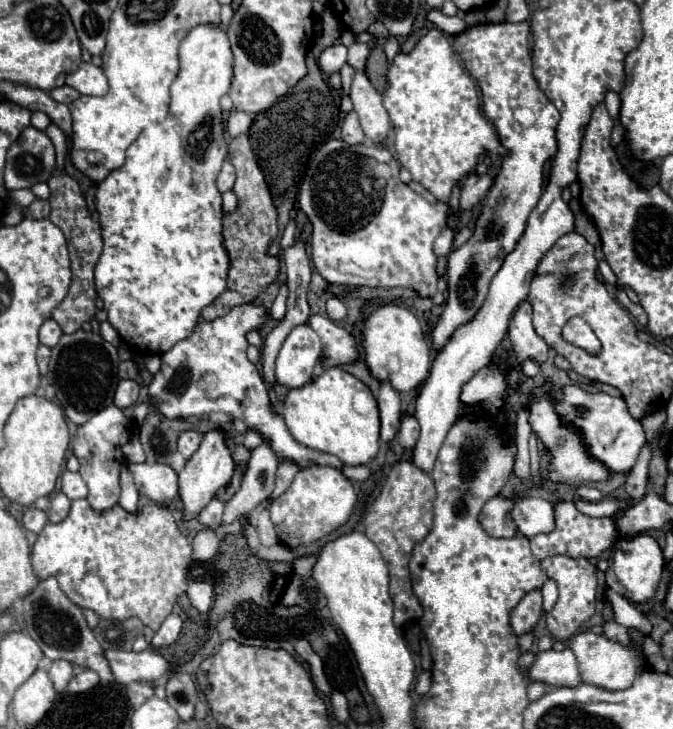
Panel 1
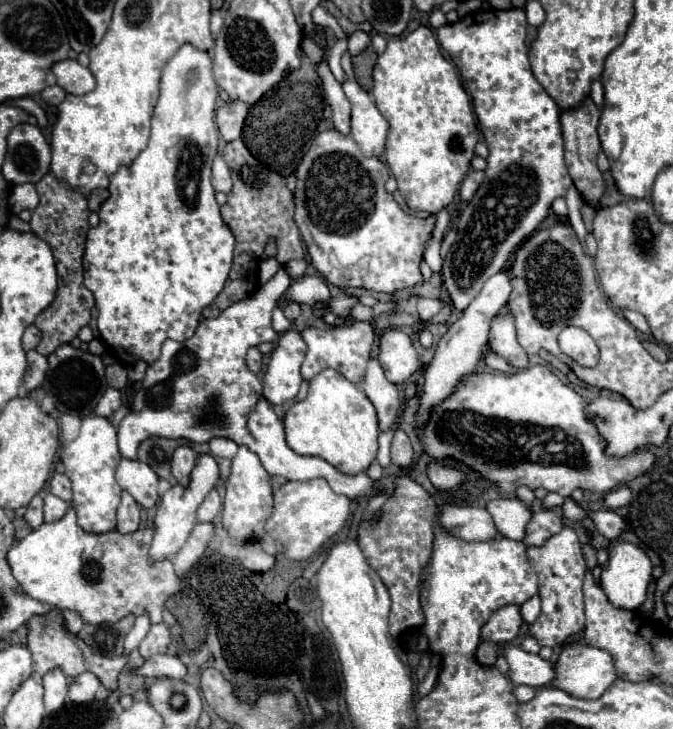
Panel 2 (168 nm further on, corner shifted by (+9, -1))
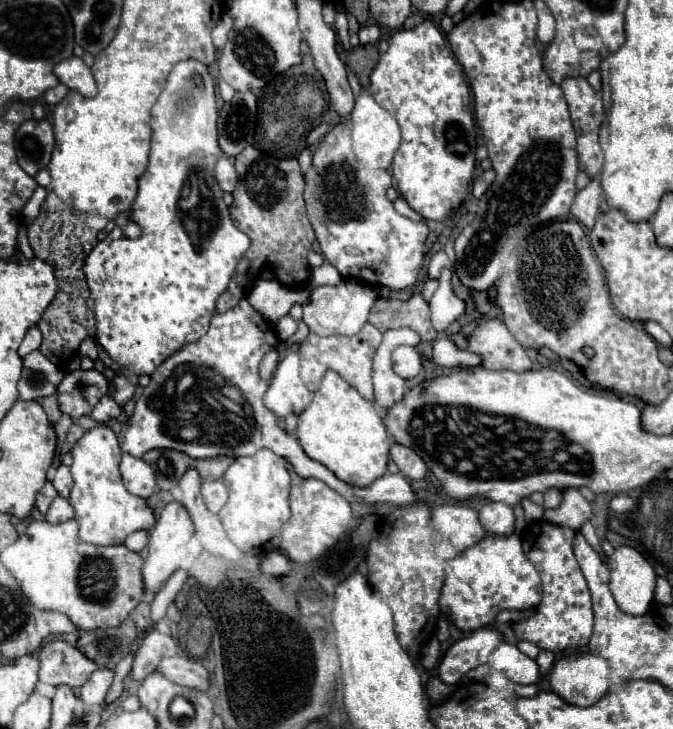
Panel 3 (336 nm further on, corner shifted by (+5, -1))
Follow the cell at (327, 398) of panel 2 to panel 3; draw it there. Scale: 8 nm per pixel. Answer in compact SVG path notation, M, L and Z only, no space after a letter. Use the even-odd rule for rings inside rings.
M335 371L325 373L319 389L313 393L311 405L299 413L297 439L305 455L329 467L341 481L349 485L367 487L377 477L387 473L391 441L381 413Z

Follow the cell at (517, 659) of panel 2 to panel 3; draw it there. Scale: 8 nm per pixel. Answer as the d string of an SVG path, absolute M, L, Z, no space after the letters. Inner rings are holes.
M501 643L489 657L489 667L495 673L507 675L513 683L533 685L541 681L541 671L535 659L527 657L517 649L517 645Z

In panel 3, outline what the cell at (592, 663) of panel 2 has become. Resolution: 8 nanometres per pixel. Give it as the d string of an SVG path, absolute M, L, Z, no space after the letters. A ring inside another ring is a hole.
M591 653L563 657L555 661L549 683L563 701L591 707L609 691L609 665L603 657Z

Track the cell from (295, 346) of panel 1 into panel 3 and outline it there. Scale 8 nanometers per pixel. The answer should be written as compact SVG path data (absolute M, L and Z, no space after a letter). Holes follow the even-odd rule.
M287 351L279 361L269 389L263 397L267 409L277 417L287 417L289 413L301 413L311 403L311 393L299 377L299 353Z

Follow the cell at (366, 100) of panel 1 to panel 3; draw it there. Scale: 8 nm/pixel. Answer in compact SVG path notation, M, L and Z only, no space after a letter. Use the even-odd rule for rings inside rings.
M363 91L355 99L355 107L349 115L349 123L353 129L353 149L355 149L357 159L371 169L389 169L393 155L401 143L401 131L399 131L399 123L395 121L395 117L383 107L379 107L377 101L369 93Z

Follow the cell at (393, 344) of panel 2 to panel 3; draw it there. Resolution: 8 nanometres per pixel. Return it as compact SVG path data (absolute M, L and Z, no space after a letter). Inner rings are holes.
M401 345L393 351L393 369L399 377L403 379L411 379L417 377L421 373L421 355L417 353L415 347L409 345Z

